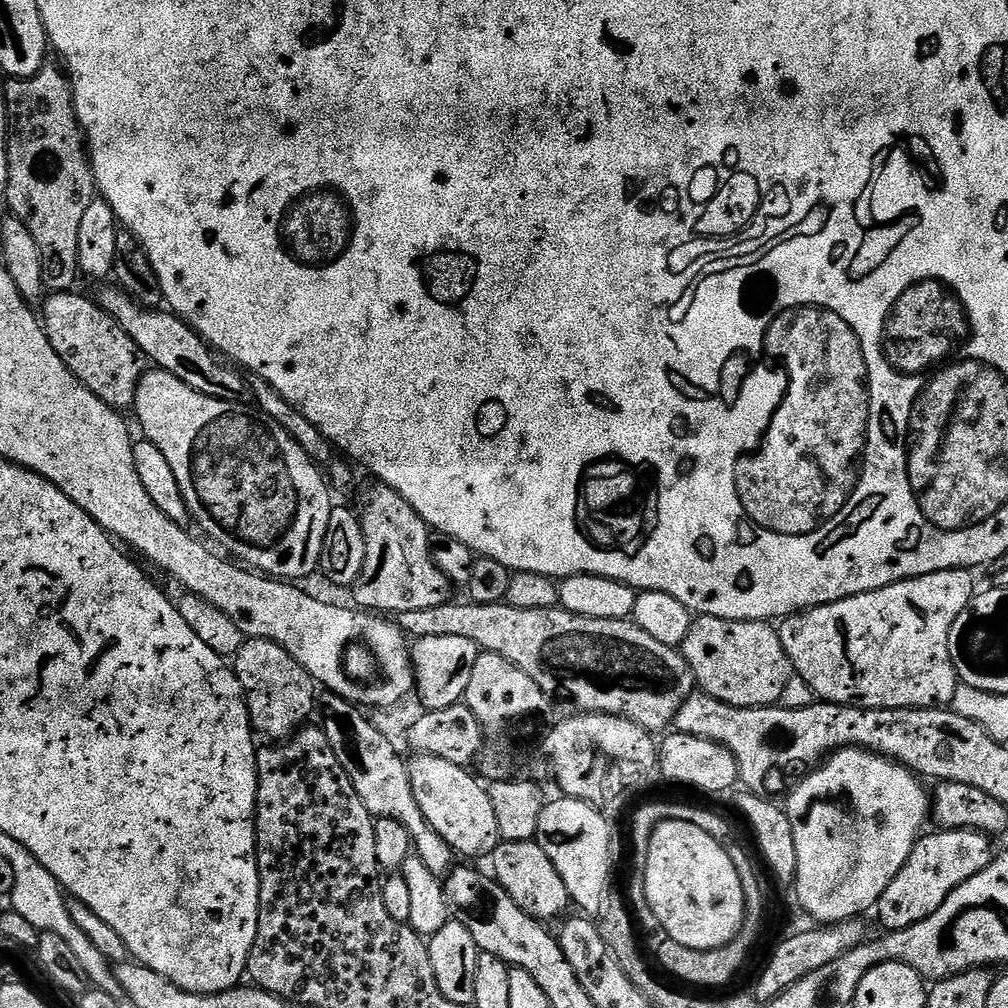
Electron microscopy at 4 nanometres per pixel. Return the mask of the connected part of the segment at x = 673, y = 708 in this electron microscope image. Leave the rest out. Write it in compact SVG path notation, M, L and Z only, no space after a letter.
M449 602L430 606L430 610L406 610L395 613L394 623L409 638L470 638L485 652L493 652L506 662L514 662L518 670L530 674L538 686L553 701L561 700L573 713L600 713L616 715L642 726L653 734L673 727L682 702L697 691L696 675L690 670L683 651L662 646L658 638L650 638L631 619L589 620L579 611L566 612L557 606L550 610L518 610L507 602L502 604L474 604Z

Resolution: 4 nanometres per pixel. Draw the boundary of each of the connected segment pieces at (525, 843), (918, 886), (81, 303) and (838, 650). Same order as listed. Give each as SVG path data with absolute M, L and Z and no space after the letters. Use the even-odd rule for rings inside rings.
M535 839L504 840L492 852L490 863L490 872L497 884L500 884L526 915L541 922L549 922L548 920L554 919L555 916L563 917L563 912L570 908L562 874L554 870L554 862L546 858L546 850L542 850L542 846L538 846Z
M945 828L943 830L925 831L910 850L910 858L898 870L894 882L886 886L882 898L874 909L880 915L881 929L901 932L934 914L948 895L962 882L974 878L986 866L990 866L994 849L989 833L975 832L969 828Z
M76 290L53 292L43 301L42 323L50 346L54 346L54 354L58 354L58 358L62 358L62 362L66 362L68 369L93 394L102 398L102 402L106 402L111 408L117 410L131 409L136 402L138 384L146 371L146 357L141 354L134 338L130 338L130 334L126 334L126 330L122 330L122 326L118 326L118 322L114 322L114 318L110 318L110 314L106 314L106 310L102 310L95 299L88 297L87 300L78 293L79 291Z
M951 568L934 574L915 576L909 580L899 580L873 592L863 592L833 604L823 604L817 608L798 612L794 616L783 617L779 621L778 631L782 646L792 663L793 673L799 679L801 676L808 683L809 690L816 695L813 697L830 704L845 704L851 708L948 708L952 703L954 690L958 683L954 662L950 658L950 630L954 626L958 614L962 614L962 610L966 610L966 606L972 601L973 595L977 591L972 576L973 573L967 568Z

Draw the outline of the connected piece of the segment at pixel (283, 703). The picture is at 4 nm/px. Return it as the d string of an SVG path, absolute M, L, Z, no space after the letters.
M245 639L241 648L234 655L234 671L238 682L244 691L244 700L248 704L248 713L252 719L252 727L261 737L265 736L268 742L283 742L297 730L305 727L312 716L312 711L317 711L318 685L316 679L302 667L299 662L282 646L278 646L272 640Z

